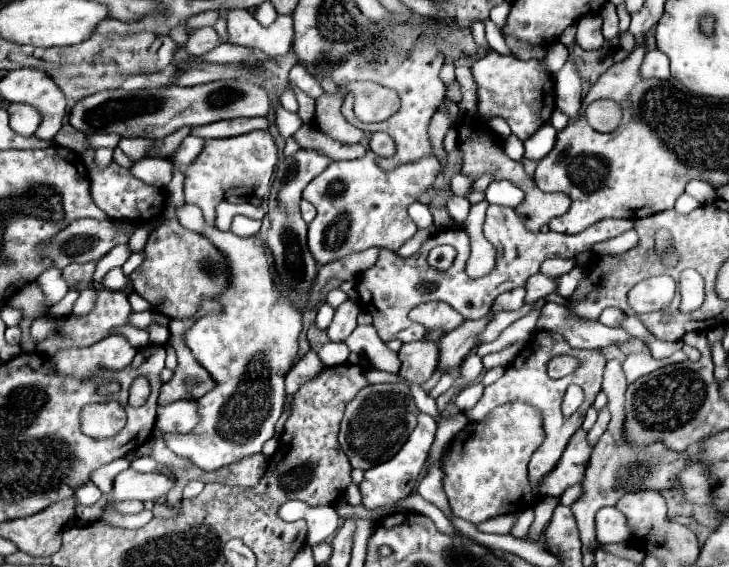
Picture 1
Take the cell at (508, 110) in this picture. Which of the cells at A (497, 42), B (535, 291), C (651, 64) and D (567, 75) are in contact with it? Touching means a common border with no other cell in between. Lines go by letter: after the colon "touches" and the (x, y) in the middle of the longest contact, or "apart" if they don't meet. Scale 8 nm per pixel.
A: touches (499, 53)
B: apart
C: apart
D: touches (553, 90)

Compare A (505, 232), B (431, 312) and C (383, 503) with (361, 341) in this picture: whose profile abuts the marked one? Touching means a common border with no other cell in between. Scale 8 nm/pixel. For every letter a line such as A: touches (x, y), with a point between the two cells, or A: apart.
A: touches (378, 334)
B: apart
C: apart

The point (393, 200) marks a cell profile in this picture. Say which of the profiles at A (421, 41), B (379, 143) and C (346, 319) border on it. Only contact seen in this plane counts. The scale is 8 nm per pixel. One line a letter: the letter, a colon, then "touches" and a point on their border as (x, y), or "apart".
A: touches (400, 164)
B: touches (373, 152)
C: apart

